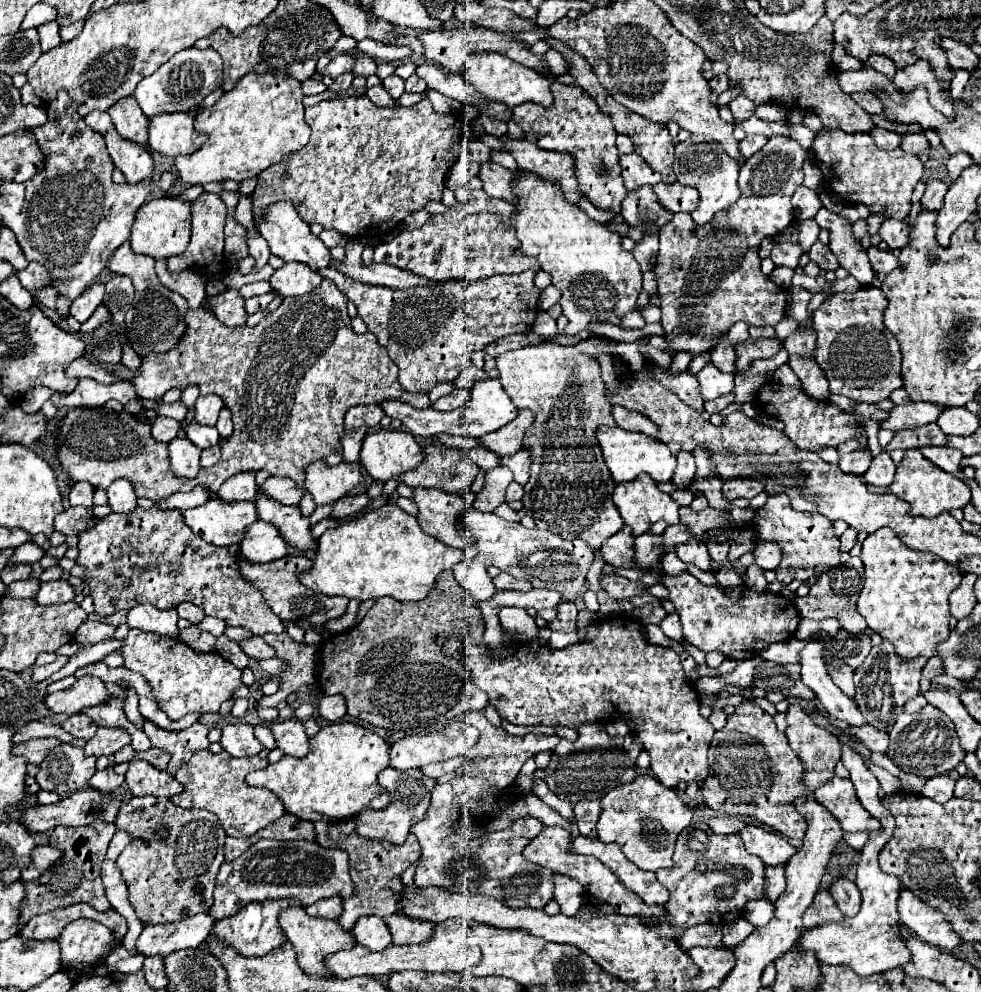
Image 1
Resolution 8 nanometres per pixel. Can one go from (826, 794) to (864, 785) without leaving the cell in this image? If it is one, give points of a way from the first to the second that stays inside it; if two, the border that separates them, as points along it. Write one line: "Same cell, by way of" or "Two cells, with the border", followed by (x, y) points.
Two cells, with the border (849, 778), (853, 782), (861, 805), (875, 819), (879, 820), (880, 829), (868, 832)

